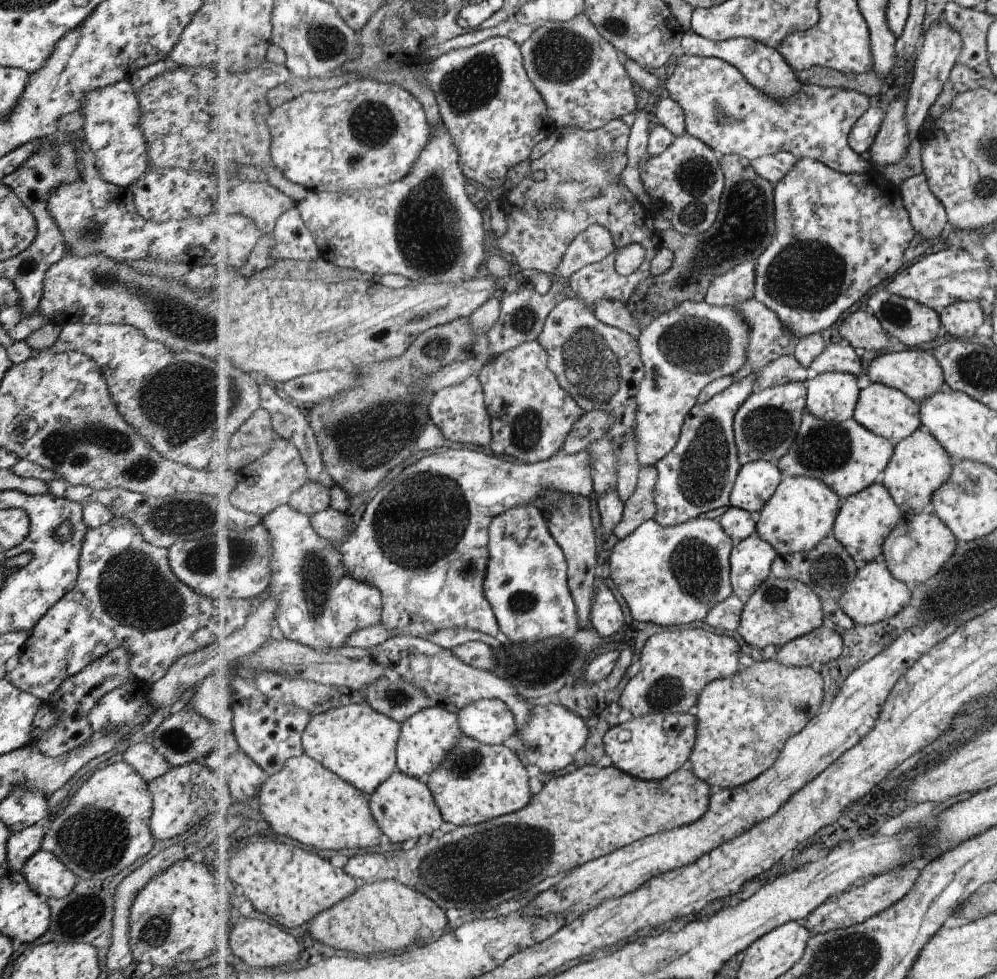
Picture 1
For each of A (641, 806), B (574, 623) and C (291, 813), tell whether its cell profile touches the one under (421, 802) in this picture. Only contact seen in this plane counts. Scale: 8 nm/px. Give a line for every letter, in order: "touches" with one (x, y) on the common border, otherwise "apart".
A: touches (429, 836)
B: apart
C: touches (374, 816)

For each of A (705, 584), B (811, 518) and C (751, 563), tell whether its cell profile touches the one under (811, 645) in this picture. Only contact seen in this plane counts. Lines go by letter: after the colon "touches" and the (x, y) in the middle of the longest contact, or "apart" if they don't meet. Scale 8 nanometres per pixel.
A: apart
B: apart
C: apart

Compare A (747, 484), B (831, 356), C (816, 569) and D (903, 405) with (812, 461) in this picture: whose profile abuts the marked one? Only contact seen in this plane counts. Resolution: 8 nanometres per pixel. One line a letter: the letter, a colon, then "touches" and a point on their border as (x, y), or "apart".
A: touches (781, 471)
B: apart
C: apart
D: touches (873, 431)

